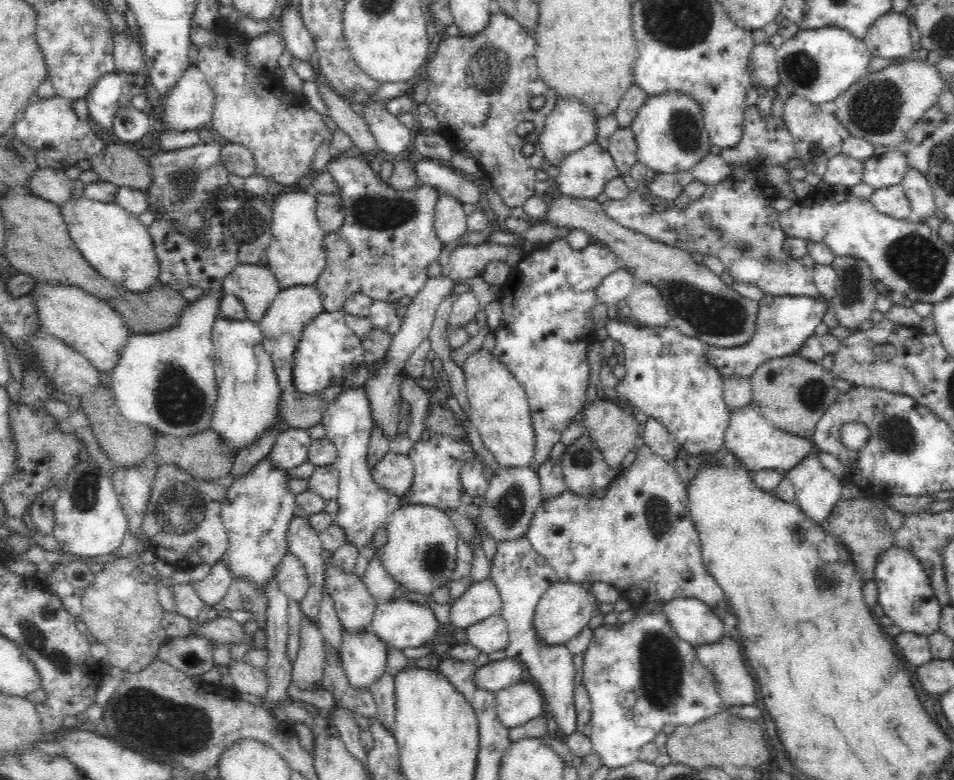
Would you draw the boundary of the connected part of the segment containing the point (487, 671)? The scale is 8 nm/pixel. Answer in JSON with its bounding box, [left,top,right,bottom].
[476,657,525,692]

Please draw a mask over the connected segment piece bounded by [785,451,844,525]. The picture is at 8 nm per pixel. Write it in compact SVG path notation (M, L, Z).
M810 451L785 474L795 488L795 503L804 514L823 525L836 502L840 500L844 480L822 465L816 451Z

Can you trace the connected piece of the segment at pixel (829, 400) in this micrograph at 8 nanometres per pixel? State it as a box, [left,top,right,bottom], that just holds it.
[751,352,840,439]

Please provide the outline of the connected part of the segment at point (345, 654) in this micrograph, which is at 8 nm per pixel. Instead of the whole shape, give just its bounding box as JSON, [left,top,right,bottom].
[341,630,388,690]

